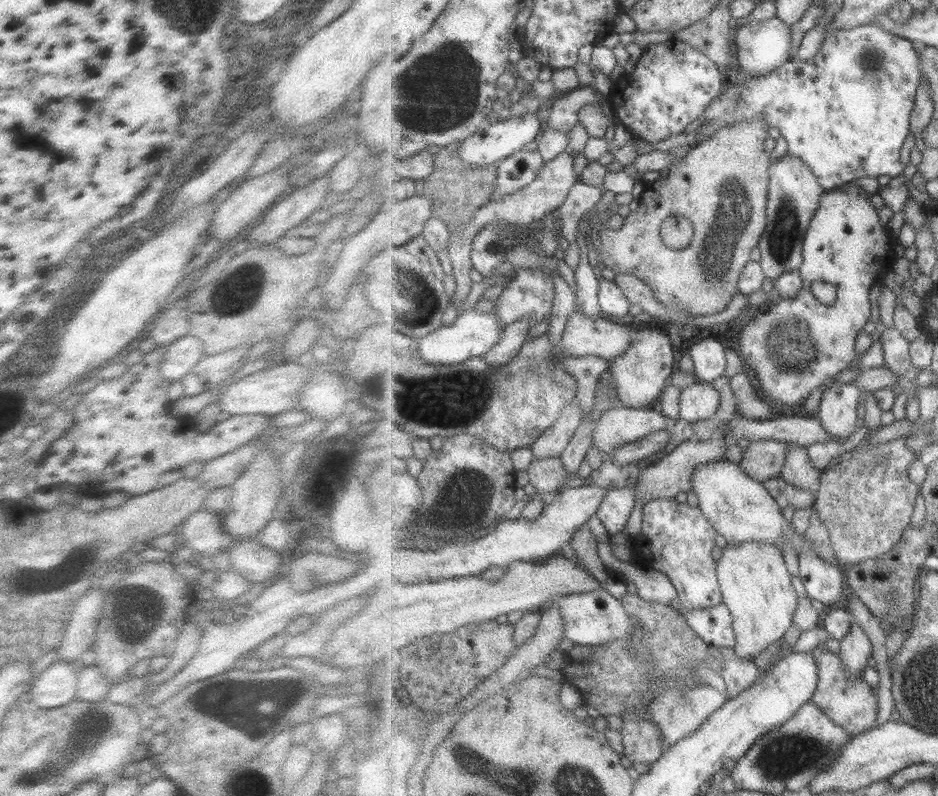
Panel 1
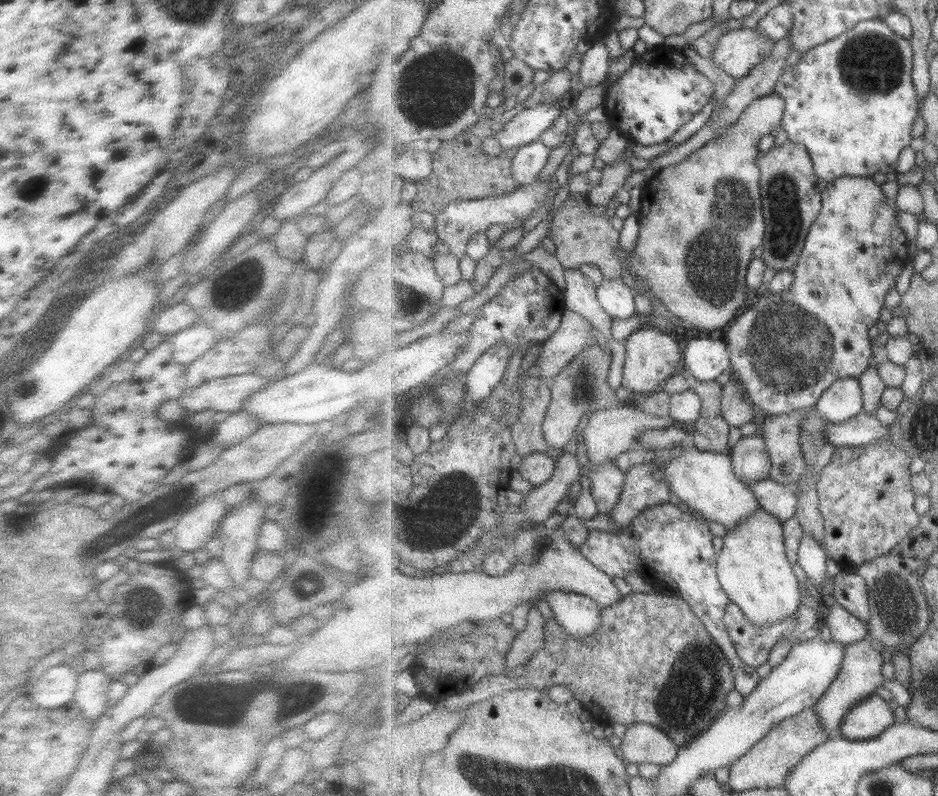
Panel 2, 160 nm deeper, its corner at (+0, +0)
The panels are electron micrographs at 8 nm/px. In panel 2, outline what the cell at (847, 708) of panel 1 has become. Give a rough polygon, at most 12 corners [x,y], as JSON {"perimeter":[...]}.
{"perimeter":[[874,694],[856,704],[843,737],[866,739],[895,724],[894,706]]}

